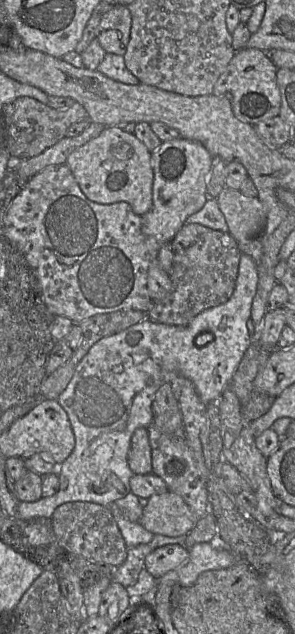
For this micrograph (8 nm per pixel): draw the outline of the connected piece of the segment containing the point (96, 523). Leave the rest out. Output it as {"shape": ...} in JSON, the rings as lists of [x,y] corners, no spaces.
{"shape":[[[85,501],[66,502],[55,509],[50,521],[57,542],[65,552],[112,567],[126,560],[128,547],[109,508]]]}

